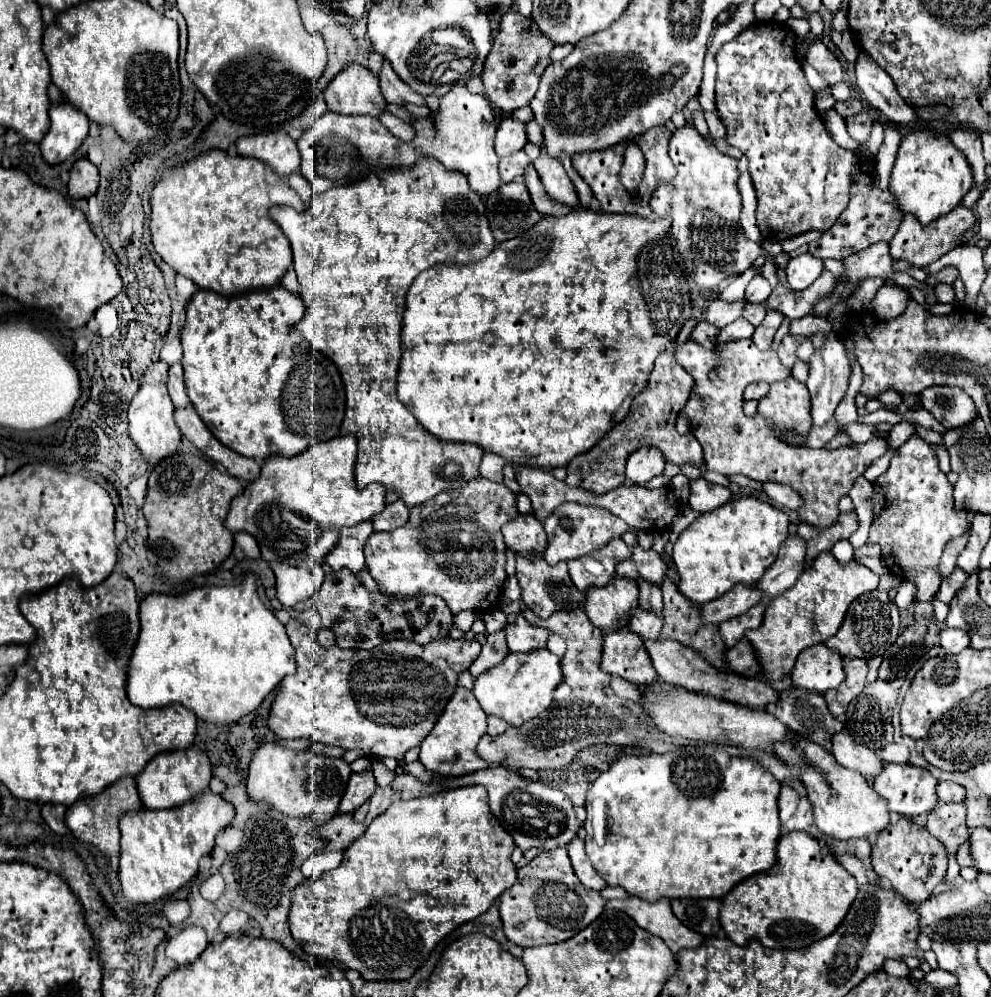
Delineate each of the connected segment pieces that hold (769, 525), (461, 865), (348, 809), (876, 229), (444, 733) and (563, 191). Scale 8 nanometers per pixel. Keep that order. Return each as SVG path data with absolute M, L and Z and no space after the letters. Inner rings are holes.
M756 497L730 503L700 515L674 543L672 559L680 575L678 591L692 603L708 603L722 597L738 583L756 583L776 561L778 547L788 537L788 515Z
M481 785L396 801L344 851L344 859L336 869L292 889L290 933L306 953L321 960L342 961L368 981L408 979L440 939L458 925L486 913L494 899L514 885L516 867L510 861L514 847L514 839L494 819L487 791ZM400 889L410 891L410 897L400 897Z
M362 771L362 773L352 773L346 785L346 791L342 795L338 813L352 813L354 809L358 809L362 803L366 803L370 799L370 795L376 789L376 781L372 771Z
M856 151L858 163L852 171L852 187L850 187L850 203L846 211L838 217L838 223L822 233L822 237L814 243L810 243L810 255L818 259L846 259L852 253L858 253L878 241L890 241L904 217L898 203L894 203L894 195L890 191L878 189L878 173L876 163L870 159L870 155L864 155L862 151Z
M456 687L456 693L450 697L446 711L442 711L442 719L434 725L434 731L420 743L420 761L422 765L444 777L462 777L480 769L486 769L488 763L476 755L476 745L480 737L486 733L486 713L478 705L472 691L464 687Z
M542 151L538 155L538 159L534 161L534 167L542 179L542 185L546 189L546 193L564 203L564 205L578 205L578 195L576 195L576 189L570 181L570 177L566 175L562 163L558 159L550 159L550 155L546 155L546 151Z

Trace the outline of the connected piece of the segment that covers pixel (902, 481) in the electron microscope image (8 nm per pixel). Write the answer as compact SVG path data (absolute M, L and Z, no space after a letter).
M918 435L910 437L892 459L888 471L874 483L874 521L868 543L882 547L886 567L902 579L916 583L916 601L930 601L938 587L938 563L944 545L968 531L968 515L954 509L952 485L938 469L936 455Z

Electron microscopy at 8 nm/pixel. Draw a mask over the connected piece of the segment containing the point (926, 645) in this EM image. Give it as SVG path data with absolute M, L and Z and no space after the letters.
M916 617L882 655L878 677L886 681L902 681L910 667L938 645L938 635L940 625L934 617Z

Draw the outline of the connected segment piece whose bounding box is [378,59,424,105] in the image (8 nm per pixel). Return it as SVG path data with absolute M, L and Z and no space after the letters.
M384 59L384 65L378 73L380 79L380 91L384 95L386 101L390 103L398 103L398 105L406 105L406 103L414 103L414 105L424 105L424 97L414 93L390 67L390 61Z

